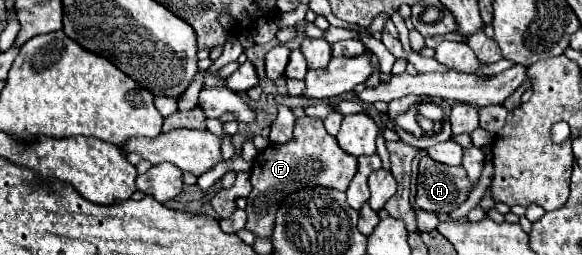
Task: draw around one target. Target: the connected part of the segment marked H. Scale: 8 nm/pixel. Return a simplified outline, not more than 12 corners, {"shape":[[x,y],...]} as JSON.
{"shape":[[423,156],[417,206],[453,212],[471,192],[461,166]]}

